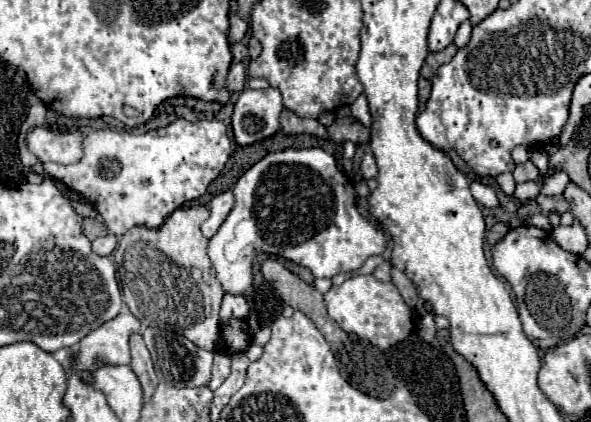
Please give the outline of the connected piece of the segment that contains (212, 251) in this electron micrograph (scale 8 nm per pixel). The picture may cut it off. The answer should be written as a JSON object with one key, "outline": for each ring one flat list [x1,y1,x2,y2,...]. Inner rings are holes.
{"outline":[[322,147,268,153,238,179,234,185,234,199,236,203,230,215,208,245,208,257,226,295,246,293,252,285,252,259,258,253,290,259,308,267,314,277,334,277,338,273,360,269,370,255,382,255,386,247,386,233,356,211,356,191,352,181,338,169,336,159]]}

